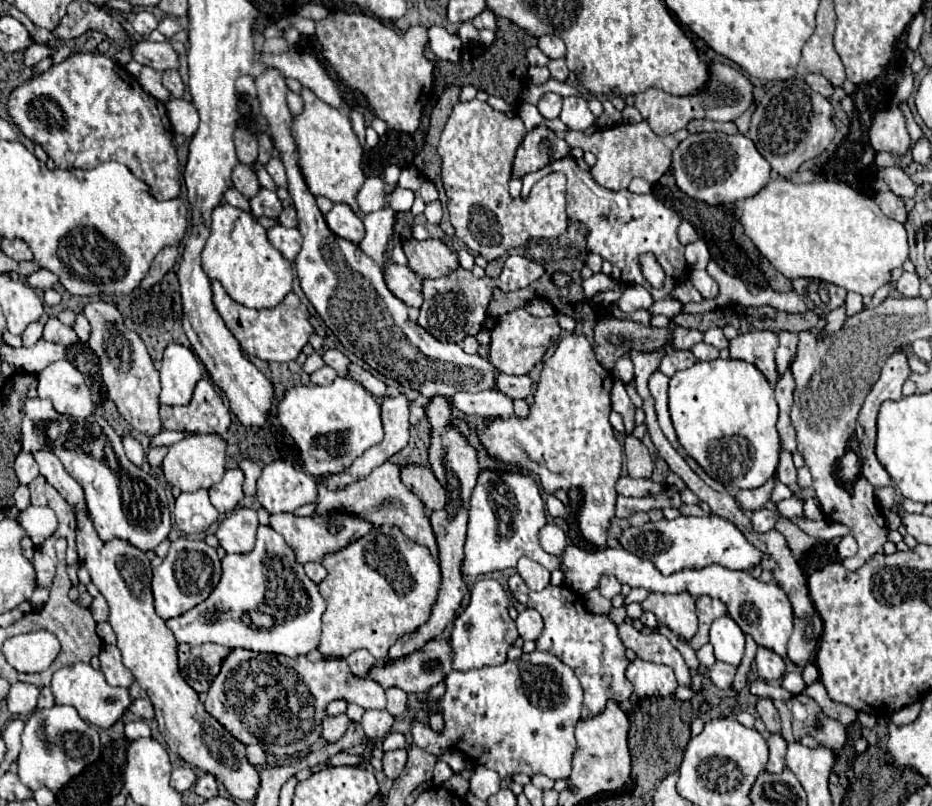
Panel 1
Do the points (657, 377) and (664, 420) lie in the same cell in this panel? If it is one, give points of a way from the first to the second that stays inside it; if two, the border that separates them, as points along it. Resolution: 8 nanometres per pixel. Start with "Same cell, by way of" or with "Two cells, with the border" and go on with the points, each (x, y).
Same cell, by way of (661, 399)

